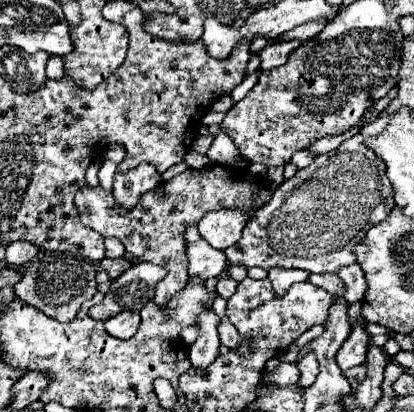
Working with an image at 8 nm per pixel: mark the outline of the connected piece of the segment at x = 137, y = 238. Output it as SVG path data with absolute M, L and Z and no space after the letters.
M211 164L201 170L185 170L183 174L161 182L153 190L145 192L137 206L131 210L121 210L119 202L115 200L111 190L101 186L81 186L75 194L75 204L79 210L81 222L107 236L119 238L127 252L131 252L141 262L153 262L165 266L169 274L159 280L155 288L153 302L165 306L177 292L181 292L189 280L185 270L185 228L197 224L207 212L221 210L221 208L235 208L235 206L251 206L251 196L263 188L265 180L261 176L253 176L247 170L229 168Z

